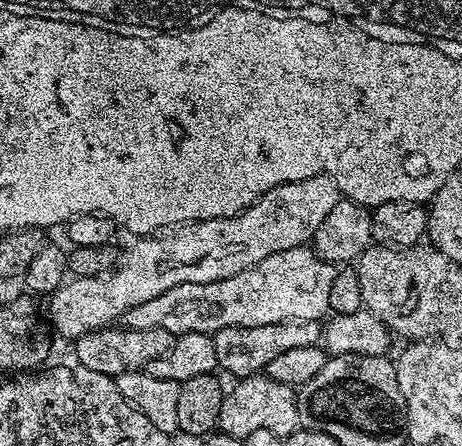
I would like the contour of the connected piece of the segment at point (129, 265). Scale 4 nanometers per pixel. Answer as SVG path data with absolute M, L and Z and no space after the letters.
M312 176L299 182L280 184L267 194L263 194L249 208L244 208L239 214L219 218L218 220L198 220L190 222L176 230L164 234L150 234L134 239L133 245L124 253L120 253L115 267L100 276L78 276L61 285L52 293L49 304L49 316L61 336L76 338L85 336L99 328L120 321L125 313L143 302L151 302L159 294L184 284L202 284L215 282L223 278L231 278L231 274L239 274L244 268L263 262L271 254L279 254L279 250L291 250L308 245L313 239L315 230L335 210L335 202L343 197L337 189L337 184L329 176Z

